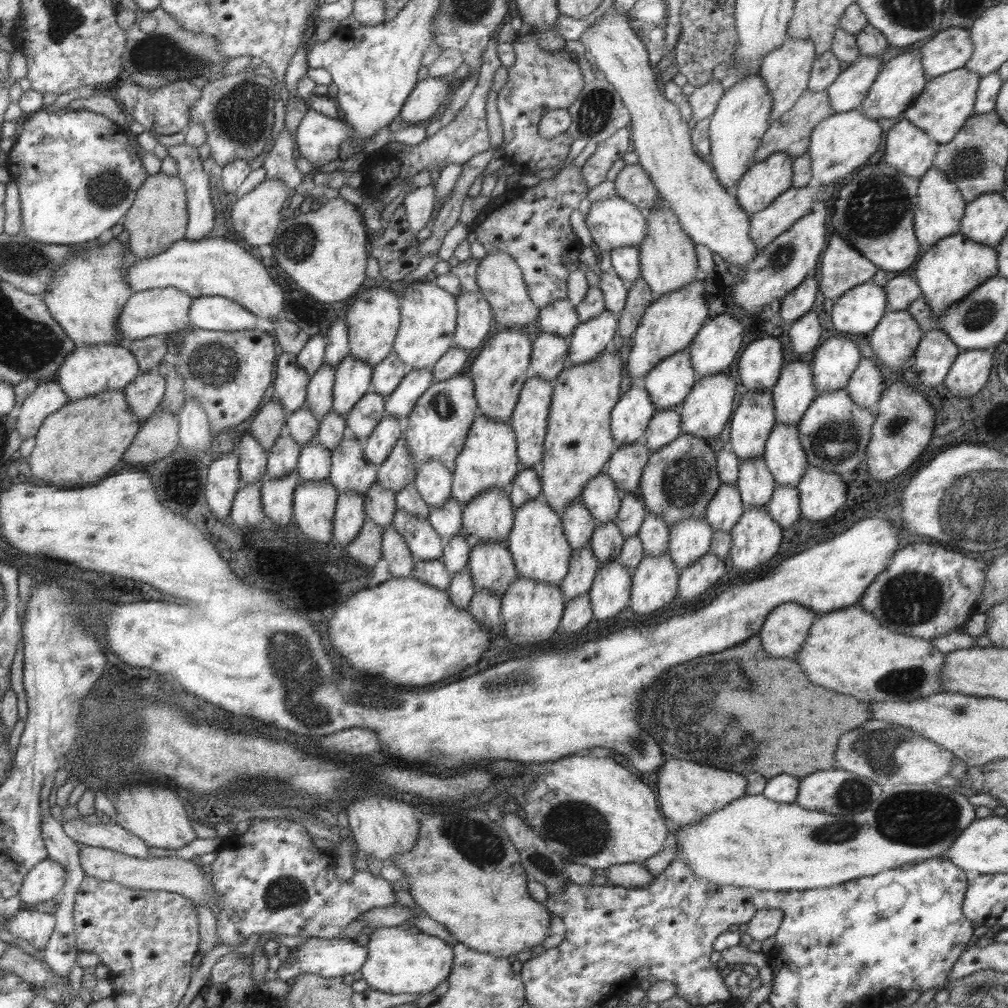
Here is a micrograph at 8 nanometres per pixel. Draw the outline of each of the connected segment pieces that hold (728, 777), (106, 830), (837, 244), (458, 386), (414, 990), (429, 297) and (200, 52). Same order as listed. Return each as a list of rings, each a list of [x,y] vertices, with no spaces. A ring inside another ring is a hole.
[[[665,760],[659,770],[655,772],[657,800],[659,802],[662,816],[669,818],[676,825],[685,826],[687,823],[695,822],[706,817],[711,811],[720,809],[731,800],[741,798],[746,794],[746,780],[739,774],[699,766],[685,760]]]
[[[78,815],[62,823],[65,834],[75,842],[87,846],[103,847],[133,858],[151,858],[149,847],[137,835],[121,828],[117,823],[84,823]]]
[[[836,234],[827,240],[827,247],[821,254],[819,268],[819,290],[827,298],[837,298],[853,286],[867,282],[877,267],[867,260],[848,241]]]
[[[461,372],[442,381],[433,381],[405,418],[403,436],[397,439],[385,460],[378,464],[376,483],[395,494],[413,482],[416,468],[425,461],[443,461],[453,472],[456,454],[459,454],[469,425],[479,413],[478,410],[469,373]]]
[[[401,923],[384,926],[368,934],[367,958],[359,972],[361,979],[373,990],[388,994],[417,994],[432,992],[451,974],[452,944],[427,935],[414,926]]]
[[[413,281],[406,285],[400,302],[400,323],[392,346],[409,369],[431,370],[439,357],[454,345],[456,298],[435,282]]]
[[[161,6],[147,12],[135,7],[135,22],[126,30],[126,40],[121,54],[121,71],[119,80],[131,80],[131,74],[142,73],[150,78],[161,76],[170,82],[186,81],[193,78],[203,78],[206,82],[212,82],[223,77],[223,68],[229,61],[229,57],[221,56],[217,52],[217,42],[211,36],[193,34],[177,26],[175,18],[162,10]],[[143,18],[155,19],[155,28],[151,32],[143,32],[139,23]]]

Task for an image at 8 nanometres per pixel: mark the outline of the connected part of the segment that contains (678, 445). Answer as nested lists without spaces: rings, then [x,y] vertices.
[[[682,432],[660,450],[650,451],[637,492],[646,510],[659,516],[669,527],[687,518],[704,518],[707,504],[721,486],[715,465],[716,457],[708,440]]]

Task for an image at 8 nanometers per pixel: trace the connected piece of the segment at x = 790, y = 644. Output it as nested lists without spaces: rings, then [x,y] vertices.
[[[786,602],[775,606],[764,616],[763,626],[759,628],[759,640],[763,652],[766,652],[773,658],[793,658],[793,654],[803,644],[805,638],[807,638],[807,632],[809,632],[809,626],[813,624],[814,618],[818,615],[812,608],[805,608],[800,604],[794,602]]]

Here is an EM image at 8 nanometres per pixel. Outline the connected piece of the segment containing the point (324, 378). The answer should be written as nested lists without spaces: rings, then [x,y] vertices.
[[[323,361],[313,371],[306,386],[306,405],[318,418],[332,410],[332,388],[335,378],[335,367]]]

